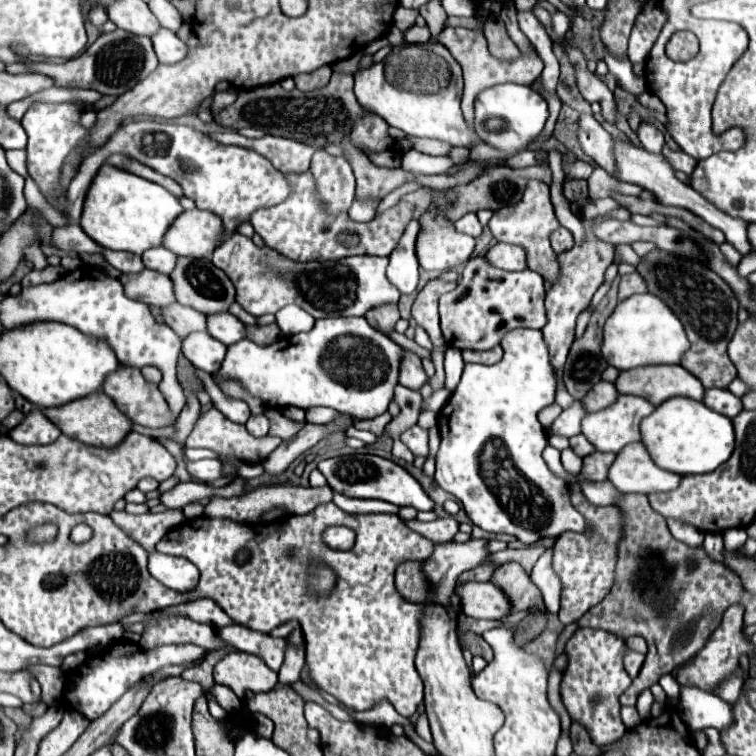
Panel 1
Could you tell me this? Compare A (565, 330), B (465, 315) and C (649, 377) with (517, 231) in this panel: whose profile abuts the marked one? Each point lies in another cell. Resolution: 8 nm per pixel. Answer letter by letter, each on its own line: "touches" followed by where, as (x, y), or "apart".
A: touches (559, 270)
B: touches (539, 275)
C: apart

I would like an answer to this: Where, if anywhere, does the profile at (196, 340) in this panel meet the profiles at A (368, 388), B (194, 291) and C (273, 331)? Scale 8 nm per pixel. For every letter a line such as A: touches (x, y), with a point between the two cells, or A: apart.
A: touches (223, 358)
B: apart
C: apart

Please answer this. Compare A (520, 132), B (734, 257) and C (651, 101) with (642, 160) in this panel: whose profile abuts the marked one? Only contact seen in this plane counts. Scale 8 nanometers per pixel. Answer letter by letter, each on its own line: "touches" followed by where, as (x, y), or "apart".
A: apart
B: touches (734, 247)
C: apart

